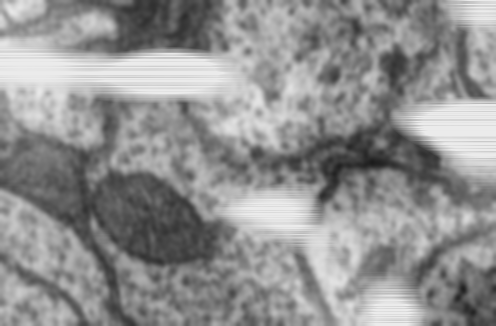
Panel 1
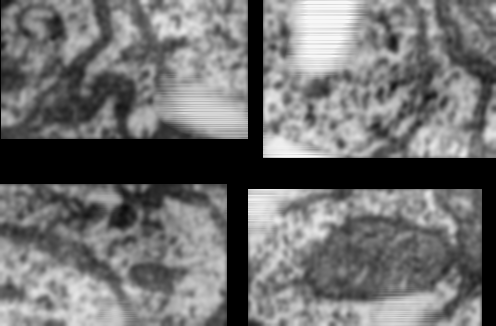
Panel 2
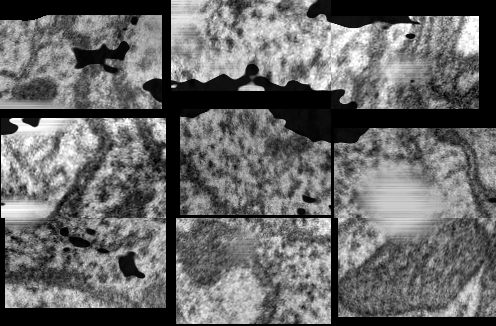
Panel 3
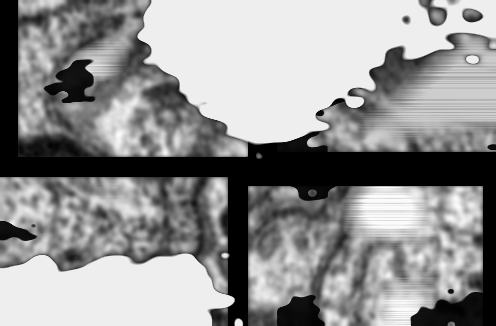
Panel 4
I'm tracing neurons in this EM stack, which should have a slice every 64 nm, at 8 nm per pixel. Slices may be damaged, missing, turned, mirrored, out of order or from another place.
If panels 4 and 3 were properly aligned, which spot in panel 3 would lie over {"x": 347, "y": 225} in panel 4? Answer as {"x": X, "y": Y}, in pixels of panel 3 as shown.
{"x": 420, "y": 102}

